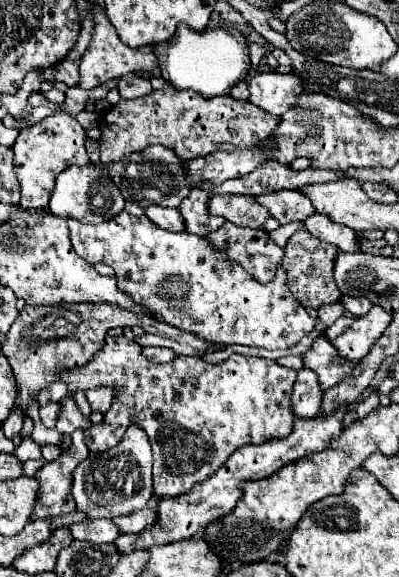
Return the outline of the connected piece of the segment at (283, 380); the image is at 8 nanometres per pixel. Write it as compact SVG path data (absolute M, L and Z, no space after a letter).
M108 336L104 348L92 358L90 364L76 370L68 370L66 374L62 374L60 380L66 382L70 390L88 390L98 386L114 388L116 396L110 410L104 414L104 422L86 430L84 442L90 454L96 454L114 448L122 440L130 424L144 428L154 450L154 496L160 498L186 494L196 482L202 482L212 476L240 446L262 444L270 438L286 438L294 428L290 394L296 380L296 372L264 358L232 354L220 364L208 364L202 358L176 356L172 362L154 364L142 356L140 346L136 342L128 342L126 336Z

